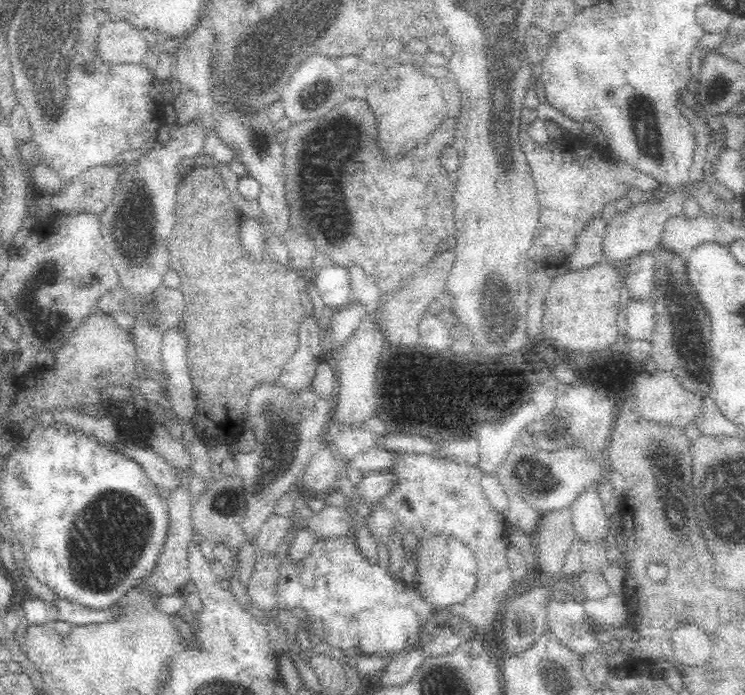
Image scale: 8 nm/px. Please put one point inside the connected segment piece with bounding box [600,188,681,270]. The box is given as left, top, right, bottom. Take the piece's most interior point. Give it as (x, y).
(640, 228)

